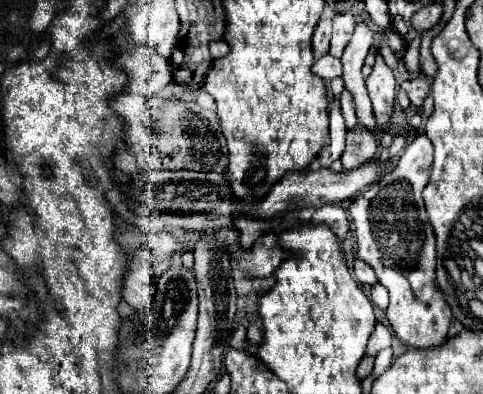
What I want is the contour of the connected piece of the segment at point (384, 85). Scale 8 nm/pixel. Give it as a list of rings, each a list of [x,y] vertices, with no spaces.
[[[376,53],[376,65],[370,77],[366,79],[366,89],[372,99],[378,129],[386,131],[390,127],[390,119],[396,107],[396,79],[392,69],[380,57],[380,53]]]

